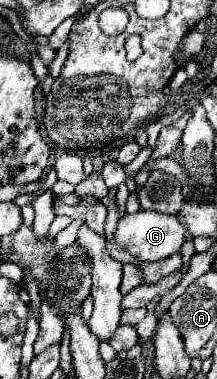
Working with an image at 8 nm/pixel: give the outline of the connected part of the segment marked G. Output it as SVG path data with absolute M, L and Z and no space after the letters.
M138 210L136 214L124 214L118 220L118 228L112 236L114 244L126 252L130 252L134 258L140 262L156 262L164 260L166 256L180 252L182 244L186 238L186 226L178 216L172 214L160 214L160 212L150 212L150 210Z

